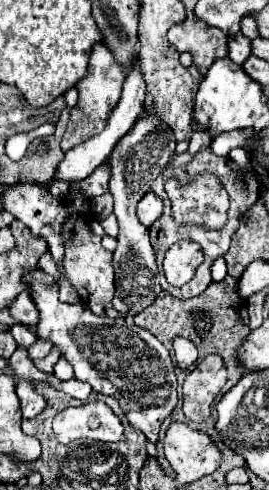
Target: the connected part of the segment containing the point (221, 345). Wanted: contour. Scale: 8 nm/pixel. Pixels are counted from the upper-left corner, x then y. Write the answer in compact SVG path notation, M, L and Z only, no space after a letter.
M226 276L222 282L210 282L210 286L200 296L188 300L178 300L168 292L160 292L146 310L134 316L134 324L152 332L164 344L170 344L170 340L174 340L176 336L184 336L198 344L200 356L218 354L224 360L226 370L230 372L224 386L224 392L228 392L242 378L240 366L236 366L236 346L240 346L240 338L244 338L244 332L250 332L246 300L240 298L236 290L238 278Z

